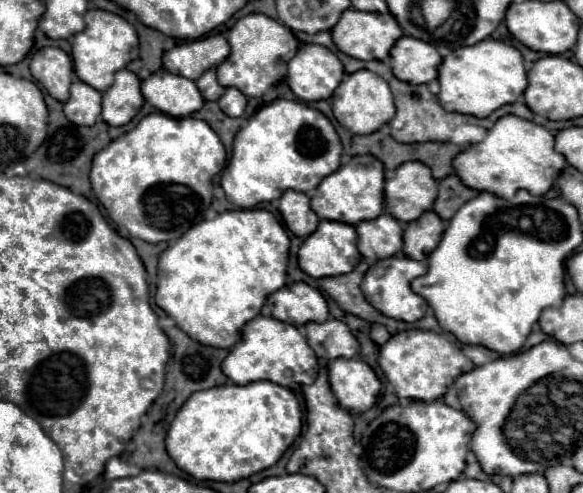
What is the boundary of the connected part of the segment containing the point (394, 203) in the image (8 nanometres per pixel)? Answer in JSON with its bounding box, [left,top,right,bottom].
[384,161,436,221]

